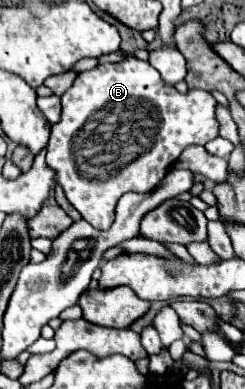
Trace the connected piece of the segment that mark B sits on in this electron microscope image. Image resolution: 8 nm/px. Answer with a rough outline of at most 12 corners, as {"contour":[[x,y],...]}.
{"contour":[[149,61],[79,73],[47,165],[95,229],[219,131]]}

